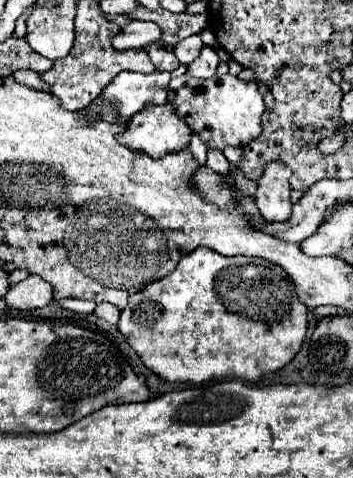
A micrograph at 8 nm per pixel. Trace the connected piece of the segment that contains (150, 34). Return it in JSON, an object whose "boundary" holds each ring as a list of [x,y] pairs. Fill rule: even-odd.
{"boundary":[[[129,22],[125,24],[115,36],[113,36],[113,48],[125,50],[125,48],[145,48],[151,42],[161,40],[161,28],[153,22]]]}

